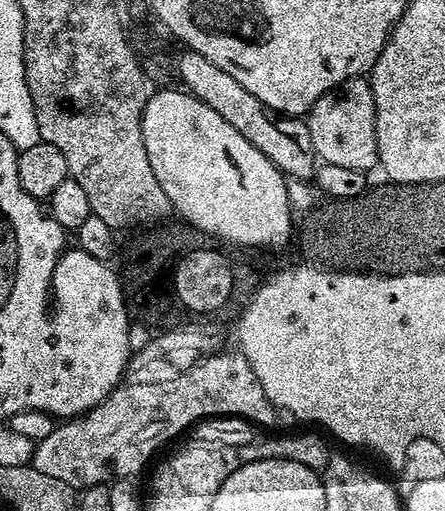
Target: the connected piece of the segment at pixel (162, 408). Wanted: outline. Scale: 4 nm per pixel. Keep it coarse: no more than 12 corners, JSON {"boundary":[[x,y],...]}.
{"boundary":[[239,353],[169,386],[118,385],[37,440],[71,489],[137,476],[185,427],[279,408]]}

